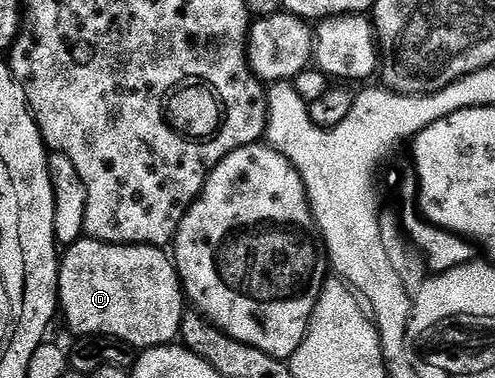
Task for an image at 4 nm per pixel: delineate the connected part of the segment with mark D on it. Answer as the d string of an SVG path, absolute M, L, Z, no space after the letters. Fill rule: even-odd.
M89 238L75 241L60 256L58 303L67 326L78 338L111 336L145 350L175 343L182 331L184 293L178 270L163 249L147 244L105 244Z

